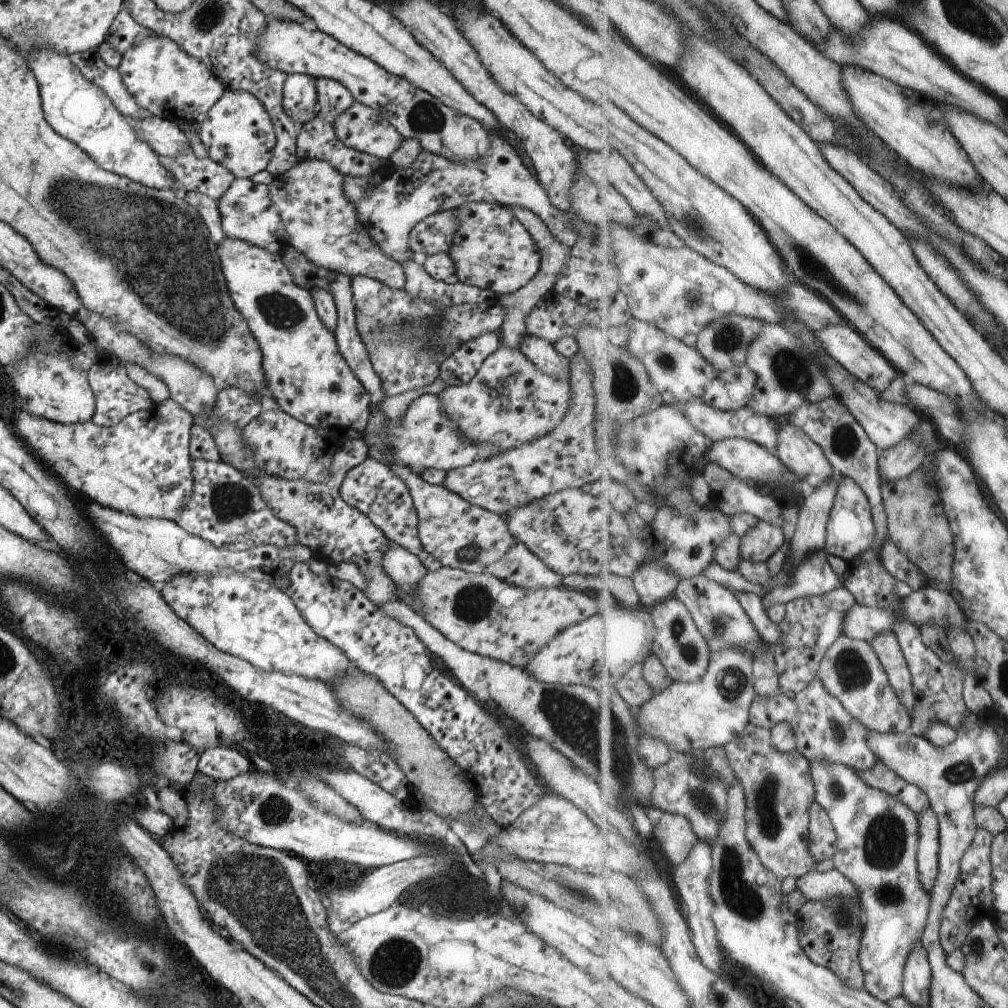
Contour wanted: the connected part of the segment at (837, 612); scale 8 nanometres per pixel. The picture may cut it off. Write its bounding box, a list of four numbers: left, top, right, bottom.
[776,586,859,694]

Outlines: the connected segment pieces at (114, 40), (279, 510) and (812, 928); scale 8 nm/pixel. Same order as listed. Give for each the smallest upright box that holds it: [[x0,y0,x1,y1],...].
[[105,5,154,55],[251,438,398,606],[798,896,867,989]]

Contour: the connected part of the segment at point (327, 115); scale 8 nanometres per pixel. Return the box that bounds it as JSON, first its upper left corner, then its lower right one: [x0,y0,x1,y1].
[297,78,380,177]

